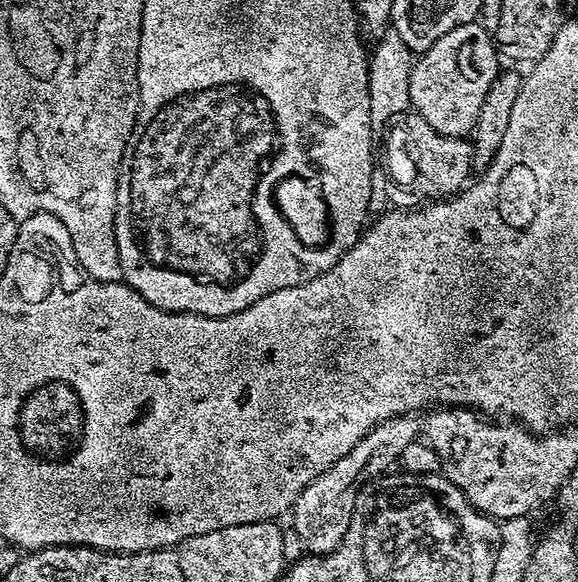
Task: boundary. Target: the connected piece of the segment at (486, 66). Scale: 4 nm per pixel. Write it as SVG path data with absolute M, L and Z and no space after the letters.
M480 23L463 25L438 39L434 47L419 54L410 75L409 103L414 113L421 116L440 135L464 139L476 128L482 99L501 72L501 58L494 37Z

